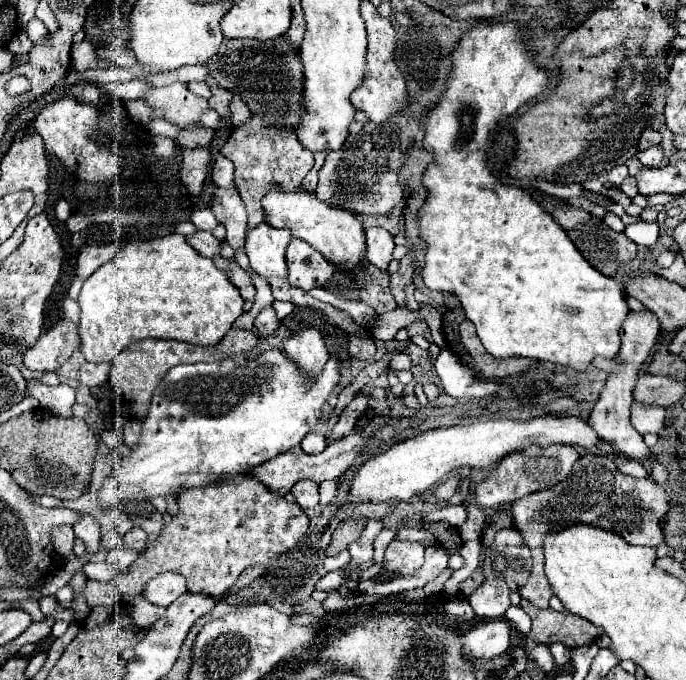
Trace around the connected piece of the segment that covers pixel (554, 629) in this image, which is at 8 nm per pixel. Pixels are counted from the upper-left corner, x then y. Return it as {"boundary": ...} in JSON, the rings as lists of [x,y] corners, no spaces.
{"boundary":[[[521,600],[521,608],[531,616],[533,628],[529,632],[529,638],[537,644],[563,644],[567,648],[577,648],[591,644],[595,638],[599,638],[603,632],[595,624],[589,624],[589,620],[573,616],[569,612],[555,612],[551,608],[537,608],[527,600]]]}

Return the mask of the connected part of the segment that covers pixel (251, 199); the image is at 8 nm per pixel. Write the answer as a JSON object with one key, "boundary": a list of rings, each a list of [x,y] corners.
{"boundary":[[[251,116],[247,126],[233,128],[221,154],[235,164],[235,184],[239,188],[241,200],[249,214],[249,228],[255,228],[265,220],[261,200],[275,186],[283,192],[293,192],[299,188],[301,180],[313,166],[313,158],[307,148],[303,148],[291,130],[277,126],[263,126],[261,116]]]}

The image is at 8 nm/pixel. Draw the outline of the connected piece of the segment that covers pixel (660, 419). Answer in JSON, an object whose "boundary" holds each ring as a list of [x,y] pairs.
{"boundary":[[[631,404],[631,420],[633,428],[639,434],[661,434],[665,430],[665,420],[667,420],[667,410],[659,406],[641,406],[641,404]]]}

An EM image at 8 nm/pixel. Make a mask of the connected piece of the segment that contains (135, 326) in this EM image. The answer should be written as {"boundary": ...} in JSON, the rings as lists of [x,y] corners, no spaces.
{"boundary":[[[171,232],[155,240],[137,240],[125,244],[107,264],[97,268],[89,280],[85,280],[81,294],[81,352],[87,362],[113,362],[119,352],[129,344],[145,338],[167,338],[189,342],[195,346],[215,346],[243,314],[243,300],[237,288],[229,284],[225,272],[215,268],[213,260],[199,256],[183,234]]]}

